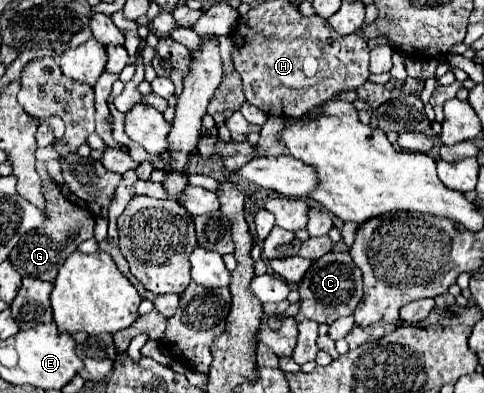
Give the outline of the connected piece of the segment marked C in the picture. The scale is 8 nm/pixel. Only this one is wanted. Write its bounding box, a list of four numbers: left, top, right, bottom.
[295,252,363,324]

